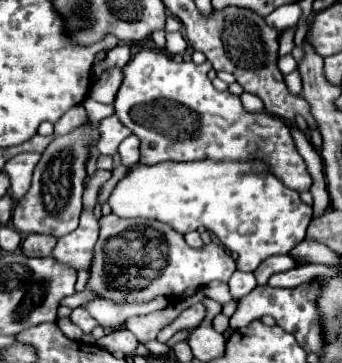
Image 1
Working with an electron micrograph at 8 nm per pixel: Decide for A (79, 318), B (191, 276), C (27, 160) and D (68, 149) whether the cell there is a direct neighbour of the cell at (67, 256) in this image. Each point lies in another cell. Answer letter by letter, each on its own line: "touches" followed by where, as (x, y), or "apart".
A: apart
B: touches (94, 244)
C: apart
D: touches (73, 229)

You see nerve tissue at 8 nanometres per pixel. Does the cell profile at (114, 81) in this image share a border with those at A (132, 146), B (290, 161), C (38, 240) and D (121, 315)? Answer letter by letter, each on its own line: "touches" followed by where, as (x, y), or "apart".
A: apart
B: touches (120, 85)
C: apart
D: apart

